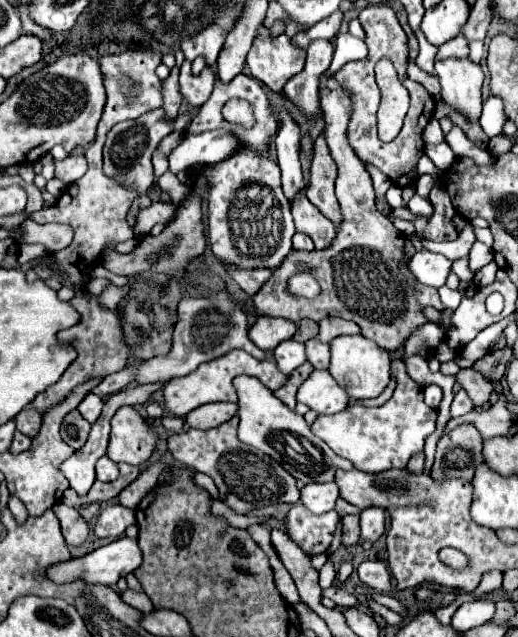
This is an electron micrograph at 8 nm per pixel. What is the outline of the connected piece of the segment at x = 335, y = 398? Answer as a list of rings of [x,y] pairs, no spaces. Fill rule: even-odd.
[[[313,371],[297,391],[297,401],[317,413],[339,413],[347,407],[347,393],[327,371]]]

